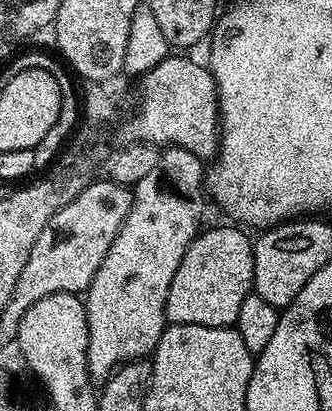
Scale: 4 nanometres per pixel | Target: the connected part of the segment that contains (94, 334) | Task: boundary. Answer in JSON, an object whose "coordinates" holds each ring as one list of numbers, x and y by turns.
{"coordinates":[[183,146,163,149,156,160,156,168,133,187,130,211,122,221,116,240,104,256,104,264,96,272,90,287,84,291,88,320,88,372,95,383,101,384,125,362,136,362,153,355,160,336,167,328,166,301,172,276,184,260,184,252,194,235,199,233,204,198,204,162]]}

